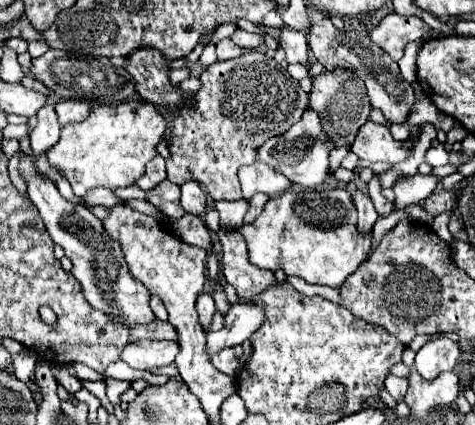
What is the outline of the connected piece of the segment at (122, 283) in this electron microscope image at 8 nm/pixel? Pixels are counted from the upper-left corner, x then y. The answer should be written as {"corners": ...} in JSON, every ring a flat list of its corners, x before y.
{"corners":[[23,155,19,163,21,163,19,167,21,175,29,187,27,193,35,203,35,207,39,209,51,239,57,245,61,245,65,255,71,259,73,263,71,273,81,283,89,305,111,315,111,319,119,323,151,323,155,315,149,307,149,291,145,291,145,285,141,281,129,275,129,269,125,267,125,257,121,255,121,247,117,247,117,243,113,243,109,235,105,235,101,221,87,207,75,209,73,203,61,197,55,183,51,179,45,181,33,169,33,159,29,155]]}

